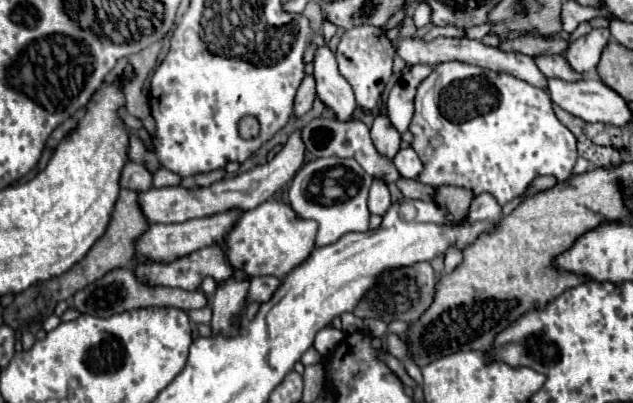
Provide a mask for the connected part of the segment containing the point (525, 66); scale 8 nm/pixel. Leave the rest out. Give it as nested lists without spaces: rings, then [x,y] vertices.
[[[438,36],[430,42],[424,42],[420,38],[402,38],[398,42],[398,56],[408,64],[408,66],[414,66],[414,64],[428,64],[428,66],[434,66],[438,62],[446,62],[446,60],[458,60],[458,62],[464,62],[464,64],[474,64],[474,66],[480,66],[480,68],[488,68],[488,70],[494,70],[494,72],[506,72],[510,76],[516,76],[536,88],[546,88],[546,76],[536,68],[534,60],[526,54],[520,54],[520,52],[504,52],[496,46],[486,46],[482,40],[470,40],[470,38],[446,38],[446,36]]]

